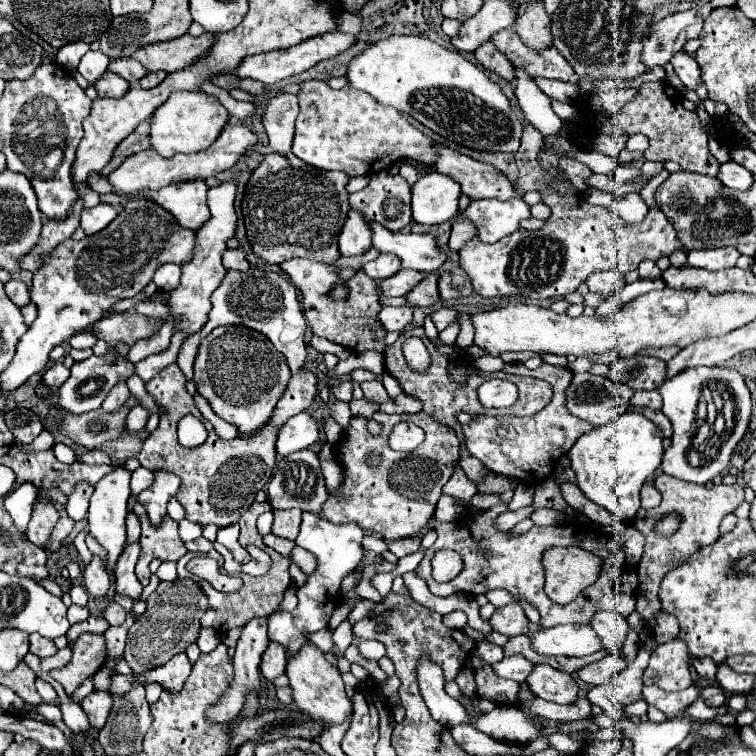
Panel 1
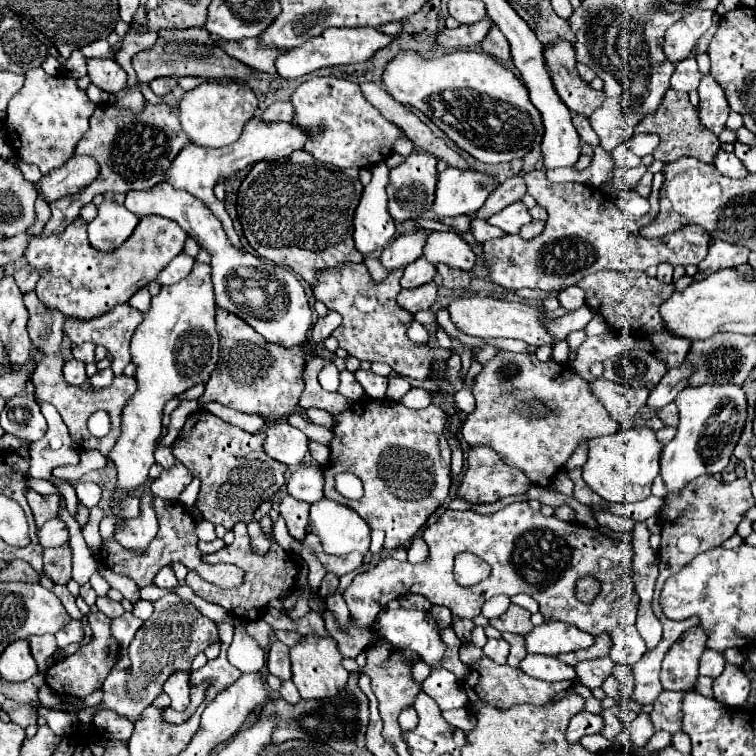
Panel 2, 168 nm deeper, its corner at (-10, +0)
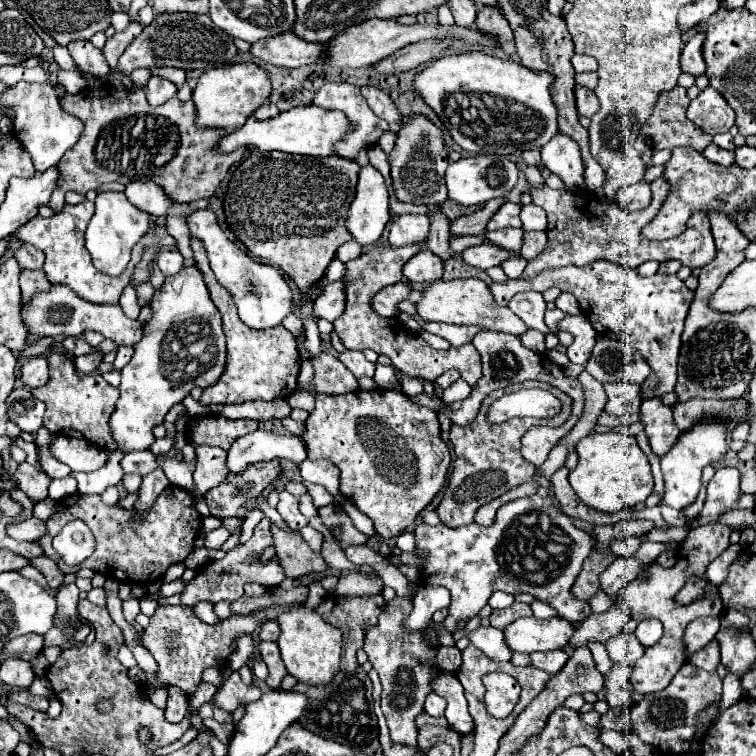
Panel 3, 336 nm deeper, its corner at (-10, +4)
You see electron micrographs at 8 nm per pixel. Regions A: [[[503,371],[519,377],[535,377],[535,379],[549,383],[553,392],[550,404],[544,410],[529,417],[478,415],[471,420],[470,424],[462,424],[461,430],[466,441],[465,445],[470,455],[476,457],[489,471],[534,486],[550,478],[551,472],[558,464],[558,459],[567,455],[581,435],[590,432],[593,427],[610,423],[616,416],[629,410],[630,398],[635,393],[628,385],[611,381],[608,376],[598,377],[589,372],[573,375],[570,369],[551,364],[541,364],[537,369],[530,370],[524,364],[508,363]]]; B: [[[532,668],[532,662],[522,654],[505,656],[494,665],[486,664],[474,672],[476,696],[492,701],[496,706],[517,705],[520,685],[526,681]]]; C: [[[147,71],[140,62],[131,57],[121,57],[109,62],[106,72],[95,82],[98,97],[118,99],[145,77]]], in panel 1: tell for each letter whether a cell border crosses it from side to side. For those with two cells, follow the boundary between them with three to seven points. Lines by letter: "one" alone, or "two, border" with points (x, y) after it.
A: two, border (573, 375), (564, 391), (565, 407), (579, 418), (587, 420), (593, 426)
B: two, border (491, 665), (491, 669), (502, 678), (516, 680), (521, 683)
C: two, border (107, 70), (118, 74), (132, 84)

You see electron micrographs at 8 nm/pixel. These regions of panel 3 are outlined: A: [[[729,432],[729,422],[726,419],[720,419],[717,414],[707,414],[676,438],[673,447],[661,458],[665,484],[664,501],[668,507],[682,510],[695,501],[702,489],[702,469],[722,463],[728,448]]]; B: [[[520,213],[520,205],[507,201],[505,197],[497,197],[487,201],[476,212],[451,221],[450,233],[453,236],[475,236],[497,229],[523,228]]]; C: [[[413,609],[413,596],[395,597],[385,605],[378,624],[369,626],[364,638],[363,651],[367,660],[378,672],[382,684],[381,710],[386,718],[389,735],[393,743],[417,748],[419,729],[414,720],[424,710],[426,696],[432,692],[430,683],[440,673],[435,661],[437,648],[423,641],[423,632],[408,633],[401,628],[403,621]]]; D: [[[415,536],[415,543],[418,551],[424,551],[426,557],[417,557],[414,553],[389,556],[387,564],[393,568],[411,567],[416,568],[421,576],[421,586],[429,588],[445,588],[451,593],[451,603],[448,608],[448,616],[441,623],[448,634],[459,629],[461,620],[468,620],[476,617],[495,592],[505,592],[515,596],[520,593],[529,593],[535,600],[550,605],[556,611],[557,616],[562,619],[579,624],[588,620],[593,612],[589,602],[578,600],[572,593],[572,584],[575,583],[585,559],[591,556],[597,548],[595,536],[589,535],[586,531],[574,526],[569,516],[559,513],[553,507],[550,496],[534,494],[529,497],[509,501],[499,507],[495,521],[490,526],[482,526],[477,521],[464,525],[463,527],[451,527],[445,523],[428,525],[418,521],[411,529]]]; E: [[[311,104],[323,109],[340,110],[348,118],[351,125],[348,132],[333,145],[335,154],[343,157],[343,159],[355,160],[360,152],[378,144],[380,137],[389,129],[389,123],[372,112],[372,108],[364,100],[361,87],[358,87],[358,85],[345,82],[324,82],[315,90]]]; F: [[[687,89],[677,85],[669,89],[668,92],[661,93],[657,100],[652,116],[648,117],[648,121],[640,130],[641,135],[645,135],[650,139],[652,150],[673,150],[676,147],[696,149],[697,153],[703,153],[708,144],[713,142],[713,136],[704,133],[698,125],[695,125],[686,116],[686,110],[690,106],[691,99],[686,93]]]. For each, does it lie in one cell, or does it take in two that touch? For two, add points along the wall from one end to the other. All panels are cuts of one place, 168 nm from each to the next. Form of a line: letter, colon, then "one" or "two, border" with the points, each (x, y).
A: one
B: two, border (507, 202), (487, 221), (485, 224), (487, 230)
C: one
D: one
E: one
F: one

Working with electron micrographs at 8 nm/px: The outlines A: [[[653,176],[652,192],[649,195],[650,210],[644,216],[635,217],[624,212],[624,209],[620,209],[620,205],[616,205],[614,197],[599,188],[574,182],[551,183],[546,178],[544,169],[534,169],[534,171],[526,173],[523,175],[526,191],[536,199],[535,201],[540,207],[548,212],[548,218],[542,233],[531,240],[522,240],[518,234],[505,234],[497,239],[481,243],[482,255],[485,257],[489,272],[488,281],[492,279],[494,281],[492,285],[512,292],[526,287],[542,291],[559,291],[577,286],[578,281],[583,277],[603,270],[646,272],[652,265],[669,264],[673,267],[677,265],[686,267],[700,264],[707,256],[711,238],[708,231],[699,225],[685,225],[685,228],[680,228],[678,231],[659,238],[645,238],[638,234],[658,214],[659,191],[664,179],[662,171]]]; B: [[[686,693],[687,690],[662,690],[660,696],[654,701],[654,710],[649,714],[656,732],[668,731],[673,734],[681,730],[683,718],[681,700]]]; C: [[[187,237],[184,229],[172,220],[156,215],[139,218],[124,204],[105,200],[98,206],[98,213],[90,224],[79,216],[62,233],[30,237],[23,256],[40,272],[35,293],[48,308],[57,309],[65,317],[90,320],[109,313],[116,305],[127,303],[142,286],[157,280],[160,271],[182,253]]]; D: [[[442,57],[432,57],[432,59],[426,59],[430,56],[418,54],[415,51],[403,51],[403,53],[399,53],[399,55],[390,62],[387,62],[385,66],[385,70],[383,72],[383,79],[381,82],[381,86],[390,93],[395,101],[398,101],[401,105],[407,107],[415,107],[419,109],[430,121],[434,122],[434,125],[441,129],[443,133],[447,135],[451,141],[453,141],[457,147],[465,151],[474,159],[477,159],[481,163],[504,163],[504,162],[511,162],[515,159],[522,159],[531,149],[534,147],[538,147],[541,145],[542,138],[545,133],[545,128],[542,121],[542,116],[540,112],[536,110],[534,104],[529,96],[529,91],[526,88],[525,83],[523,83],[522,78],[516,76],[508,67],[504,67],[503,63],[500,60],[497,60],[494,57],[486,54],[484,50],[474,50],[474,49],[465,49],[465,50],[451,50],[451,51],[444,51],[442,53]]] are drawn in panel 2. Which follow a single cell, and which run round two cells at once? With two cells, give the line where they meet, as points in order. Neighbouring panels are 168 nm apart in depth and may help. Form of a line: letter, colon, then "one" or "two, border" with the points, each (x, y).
A: one
B: one
C: two, border (140, 218), (129, 237), (121, 245), (109, 252), (96, 249), (88, 241), (87, 224)
D: one

